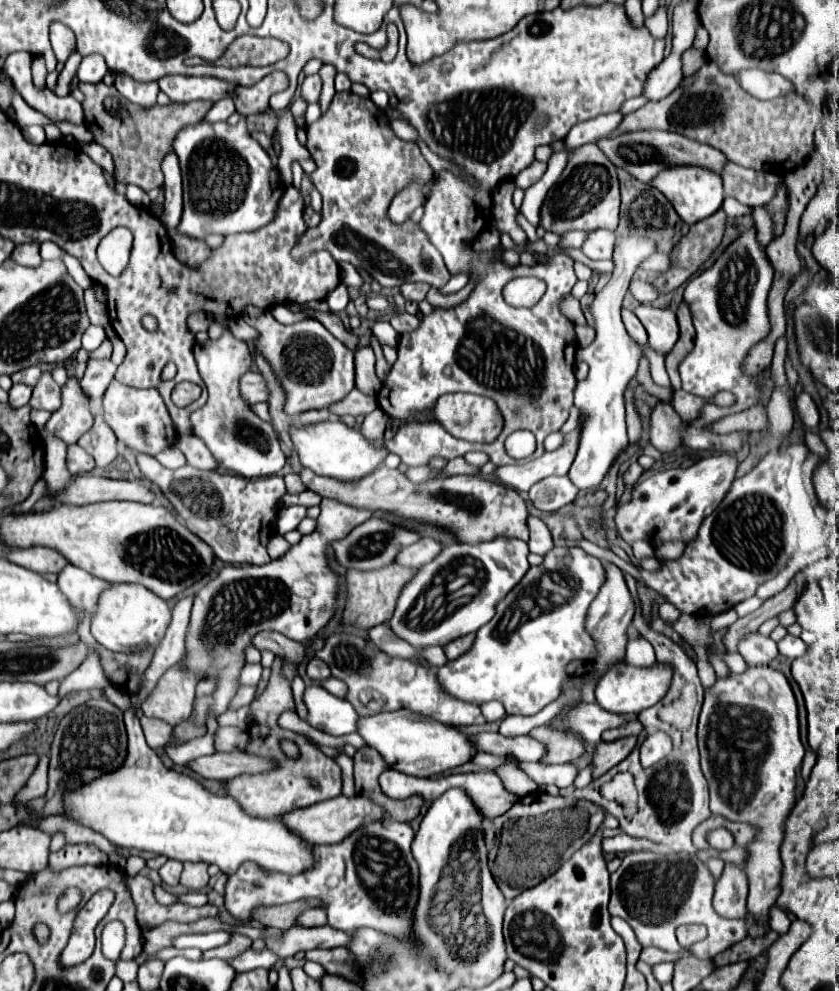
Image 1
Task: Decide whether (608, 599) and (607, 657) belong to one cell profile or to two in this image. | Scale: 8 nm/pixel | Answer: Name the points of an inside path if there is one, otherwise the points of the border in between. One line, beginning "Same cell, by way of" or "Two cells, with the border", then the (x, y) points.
Same cell, by way of (611, 626)

